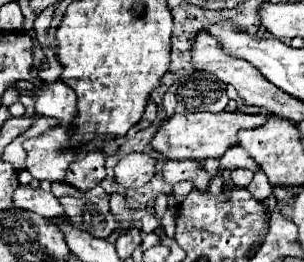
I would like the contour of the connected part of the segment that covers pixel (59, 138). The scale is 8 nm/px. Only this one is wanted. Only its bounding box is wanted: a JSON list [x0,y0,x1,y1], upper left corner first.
[24,127,76,181]

